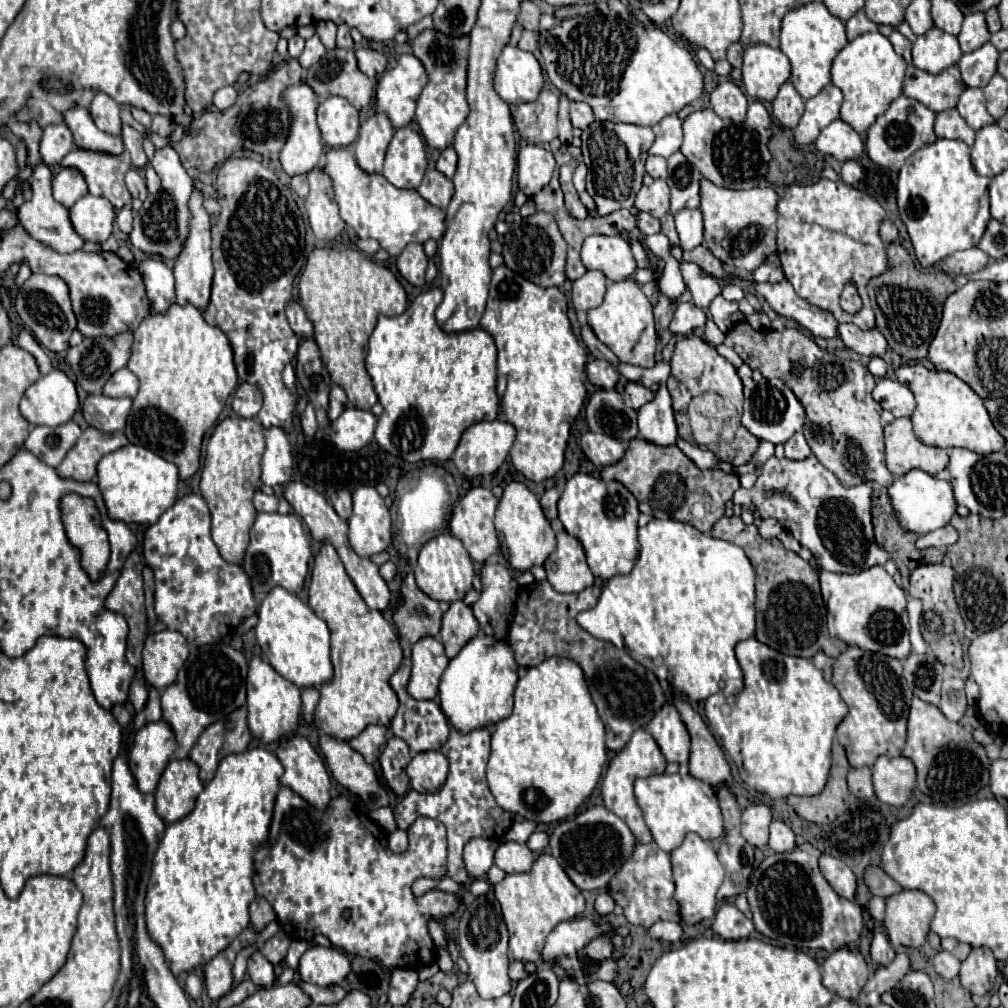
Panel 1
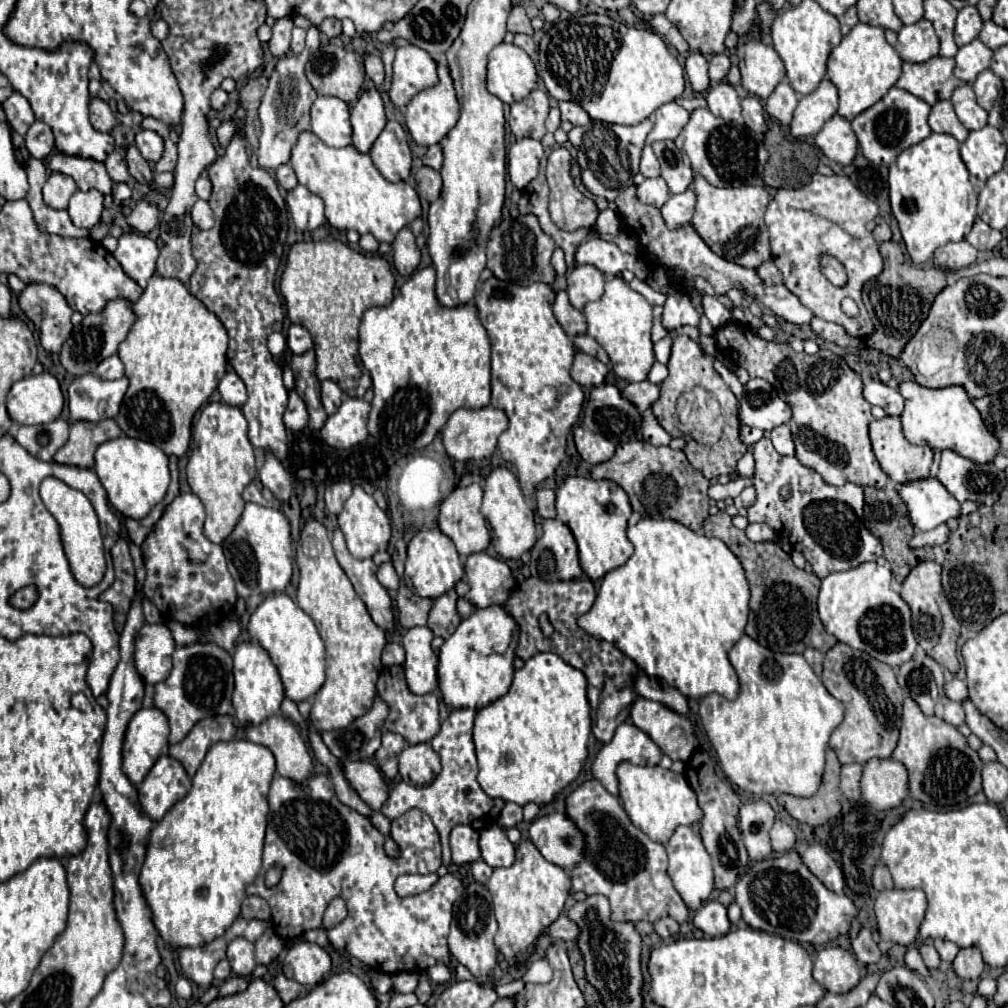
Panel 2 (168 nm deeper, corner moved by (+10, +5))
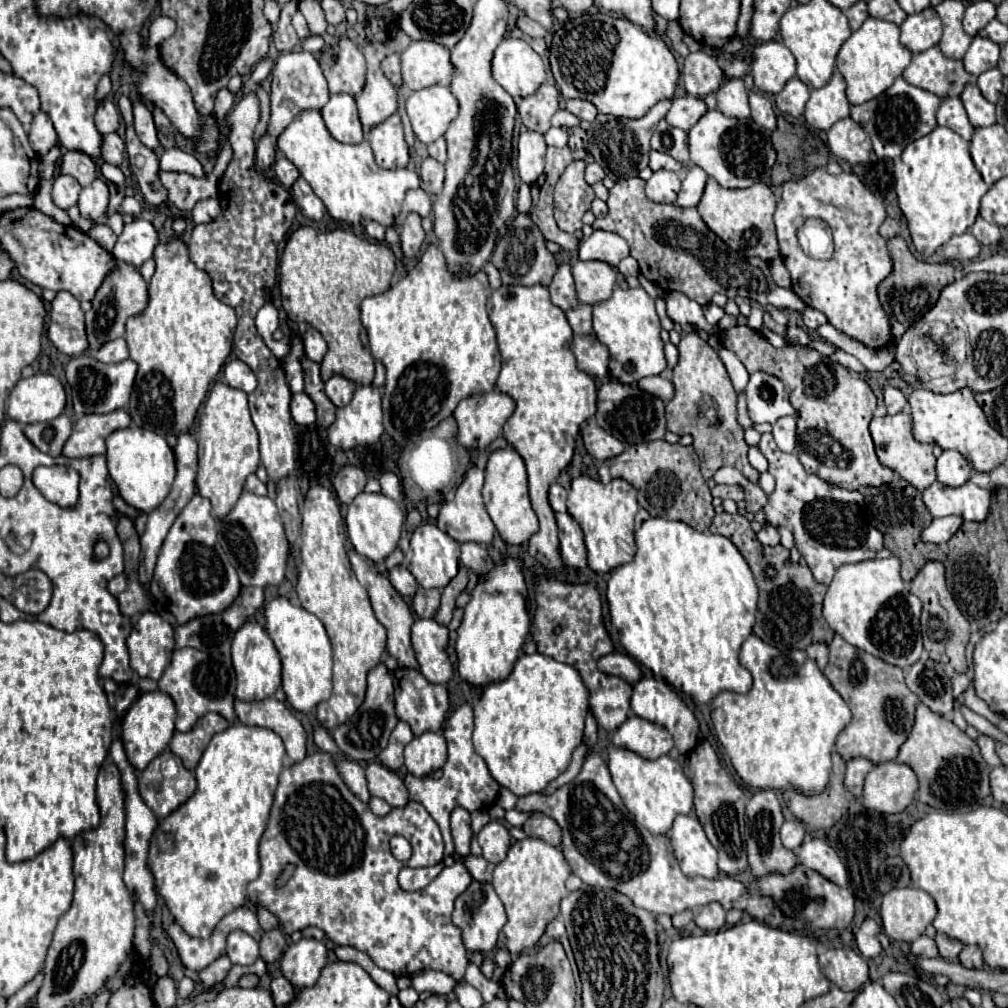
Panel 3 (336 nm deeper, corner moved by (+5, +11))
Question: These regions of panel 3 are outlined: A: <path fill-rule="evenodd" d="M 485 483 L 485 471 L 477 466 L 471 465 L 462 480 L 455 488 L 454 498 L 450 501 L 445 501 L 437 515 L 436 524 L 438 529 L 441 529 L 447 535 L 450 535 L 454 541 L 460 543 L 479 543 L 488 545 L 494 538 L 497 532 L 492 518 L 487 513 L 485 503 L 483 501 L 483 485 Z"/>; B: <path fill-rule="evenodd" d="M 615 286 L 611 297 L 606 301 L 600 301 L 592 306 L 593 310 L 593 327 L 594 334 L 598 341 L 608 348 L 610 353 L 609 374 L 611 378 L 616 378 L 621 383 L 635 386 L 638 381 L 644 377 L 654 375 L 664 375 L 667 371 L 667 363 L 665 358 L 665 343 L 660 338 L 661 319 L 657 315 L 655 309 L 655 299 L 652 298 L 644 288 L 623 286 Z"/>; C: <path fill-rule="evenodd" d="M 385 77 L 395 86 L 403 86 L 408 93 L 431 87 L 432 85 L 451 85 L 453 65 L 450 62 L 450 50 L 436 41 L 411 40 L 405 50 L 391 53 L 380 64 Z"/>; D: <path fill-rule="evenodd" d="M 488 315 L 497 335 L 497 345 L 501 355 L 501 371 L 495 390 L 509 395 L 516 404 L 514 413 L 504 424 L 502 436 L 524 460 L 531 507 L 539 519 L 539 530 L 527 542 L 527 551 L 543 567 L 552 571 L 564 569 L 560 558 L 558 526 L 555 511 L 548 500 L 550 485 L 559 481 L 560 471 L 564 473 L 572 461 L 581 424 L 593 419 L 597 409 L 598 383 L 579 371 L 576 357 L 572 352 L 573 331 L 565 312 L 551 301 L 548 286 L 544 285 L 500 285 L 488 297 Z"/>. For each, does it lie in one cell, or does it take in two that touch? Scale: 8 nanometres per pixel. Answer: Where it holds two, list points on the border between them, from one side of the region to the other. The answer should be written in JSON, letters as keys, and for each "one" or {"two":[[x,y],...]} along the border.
{"A":"one","B":"one","C":{"two":[[400,52],[400,76],[403,85]]},"D":"one"}

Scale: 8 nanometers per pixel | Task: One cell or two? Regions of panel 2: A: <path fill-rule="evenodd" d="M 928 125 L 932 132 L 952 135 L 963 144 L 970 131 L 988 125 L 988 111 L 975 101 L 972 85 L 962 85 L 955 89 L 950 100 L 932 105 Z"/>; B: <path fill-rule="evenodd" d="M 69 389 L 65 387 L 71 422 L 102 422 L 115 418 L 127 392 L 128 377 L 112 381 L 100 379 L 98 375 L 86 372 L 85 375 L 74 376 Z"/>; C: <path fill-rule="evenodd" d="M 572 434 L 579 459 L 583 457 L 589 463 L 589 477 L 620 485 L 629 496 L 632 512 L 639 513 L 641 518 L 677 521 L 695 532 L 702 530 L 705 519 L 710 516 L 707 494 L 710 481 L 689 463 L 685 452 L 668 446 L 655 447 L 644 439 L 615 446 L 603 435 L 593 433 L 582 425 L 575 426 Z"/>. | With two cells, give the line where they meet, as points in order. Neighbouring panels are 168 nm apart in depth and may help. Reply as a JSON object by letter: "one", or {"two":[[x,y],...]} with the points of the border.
{"A":{"two":[[950,100],[956,117],[969,131]]},"B":"one","C":{"two":[[616,446],[610,458],[589,467]]}}

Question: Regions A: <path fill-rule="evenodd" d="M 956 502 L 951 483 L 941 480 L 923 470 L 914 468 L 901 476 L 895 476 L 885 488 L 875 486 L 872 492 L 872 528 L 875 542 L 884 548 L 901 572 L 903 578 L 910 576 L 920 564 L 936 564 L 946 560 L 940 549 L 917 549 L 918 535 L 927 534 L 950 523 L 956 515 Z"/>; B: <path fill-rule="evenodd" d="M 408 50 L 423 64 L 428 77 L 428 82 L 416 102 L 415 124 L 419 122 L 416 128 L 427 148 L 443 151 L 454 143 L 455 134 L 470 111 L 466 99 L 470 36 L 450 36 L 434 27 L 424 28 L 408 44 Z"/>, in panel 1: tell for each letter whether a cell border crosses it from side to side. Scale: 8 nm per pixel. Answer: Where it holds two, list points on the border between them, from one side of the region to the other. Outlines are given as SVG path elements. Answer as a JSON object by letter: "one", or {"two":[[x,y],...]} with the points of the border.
{"A":{"two":[[885,488],[894,511],[895,519],[899,525],[904,530],[913,531],[917,535]]},"B":"one"}

